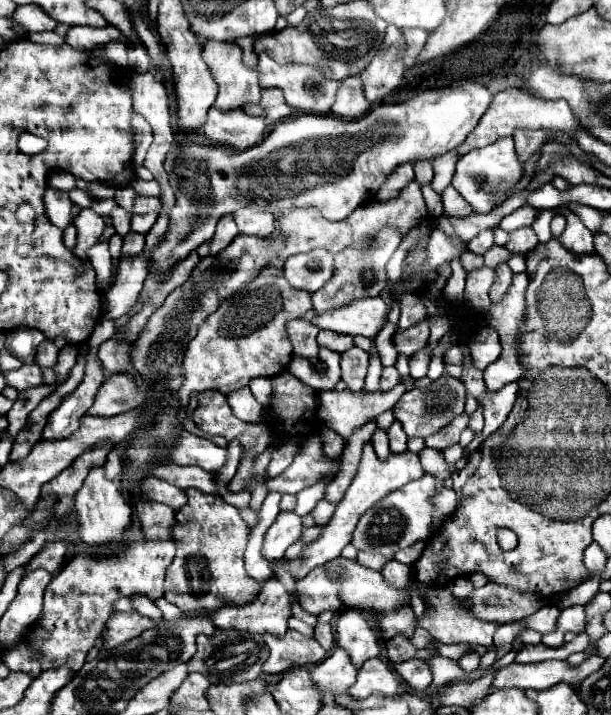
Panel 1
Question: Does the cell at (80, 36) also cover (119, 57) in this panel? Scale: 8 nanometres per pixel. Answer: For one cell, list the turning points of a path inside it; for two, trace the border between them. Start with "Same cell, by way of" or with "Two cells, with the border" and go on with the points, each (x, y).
Two cells, with the border (101, 45), (105, 44), (106, 42), (112, 41), (113, 39), (118, 39), (126, 42)

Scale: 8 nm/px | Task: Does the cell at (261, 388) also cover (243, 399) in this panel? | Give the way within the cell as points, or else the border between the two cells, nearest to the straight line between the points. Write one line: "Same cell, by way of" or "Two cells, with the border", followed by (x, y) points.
Two cells, with the border (248, 386), (248, 388), (251, 389), (251, 393), (253, 393), (253, 397), (255, 397), (255, 399), (259, 403), (261, 403), (261, 405), (264, 406)

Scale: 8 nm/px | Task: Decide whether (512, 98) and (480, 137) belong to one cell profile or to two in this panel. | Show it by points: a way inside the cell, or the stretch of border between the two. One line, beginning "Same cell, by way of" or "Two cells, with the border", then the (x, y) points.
Same cell, by way of (495, 115)

